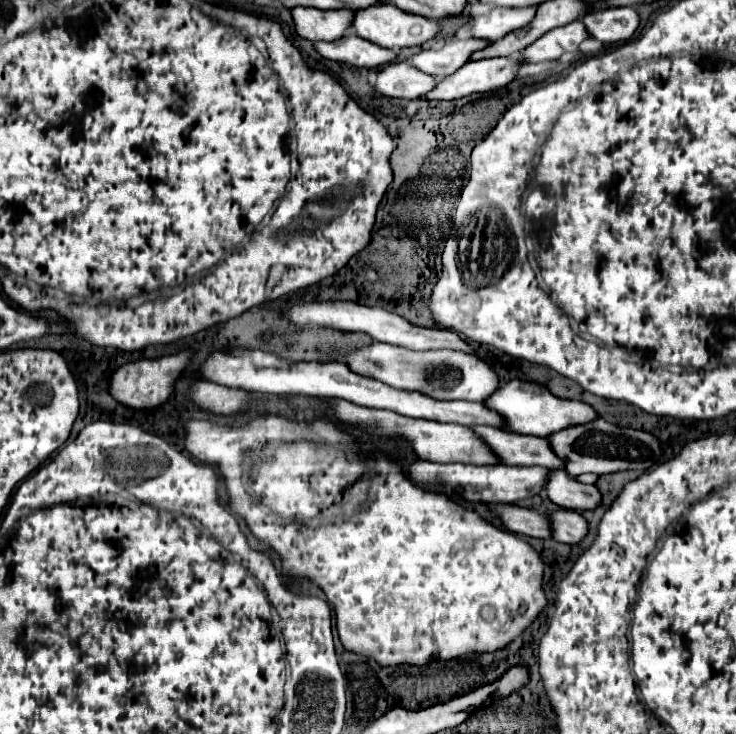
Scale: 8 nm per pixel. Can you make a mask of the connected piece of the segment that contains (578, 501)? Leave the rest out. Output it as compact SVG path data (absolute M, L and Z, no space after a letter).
M549 469L543 491L555 505L565 509L595 509L601 501L595 485L573 479L565 469Z

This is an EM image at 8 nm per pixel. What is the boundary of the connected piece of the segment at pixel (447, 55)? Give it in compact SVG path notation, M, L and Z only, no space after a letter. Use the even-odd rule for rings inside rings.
M465 39L465 41L455 41L455 43L447 43L441 49L427 49L421 51L413 57L407 59L409 65L413 65L415 69L443 79L447 75L451 75L453 71L457 71L461 65L465 65L469 61L469 55L477 49L481 49L485 45L485 41L477 41L477 39Z

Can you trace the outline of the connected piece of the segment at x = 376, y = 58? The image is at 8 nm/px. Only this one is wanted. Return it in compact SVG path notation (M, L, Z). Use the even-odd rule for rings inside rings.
M347 33L335 41L315 41L313 47L321 57L349 63L353 67L381 67L397 57L395 51L377 47L375 43L369 43L353 33Z

